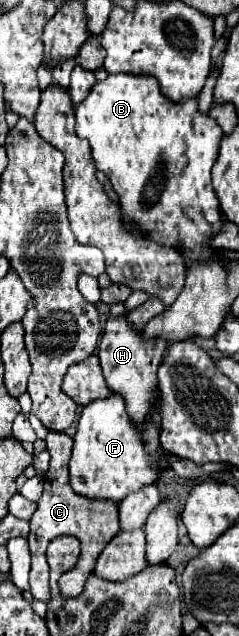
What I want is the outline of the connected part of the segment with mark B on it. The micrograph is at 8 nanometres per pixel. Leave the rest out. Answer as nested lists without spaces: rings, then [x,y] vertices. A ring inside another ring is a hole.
[[[117,74],[117,76],[107,76],[105,80],[97,82],[93,88],[91,88],[91,94],[75,106],[75,116],[77,116],[77,136],[79,138],[85,138],[89,140],[91,144],[91,154],[93,154],[93,160],[95,160],[95,168],[105,172],[107,178],[111,180],[115,192],[119,194],[119,204],[123,208],[123,220],[127,224],[133,224],[135,228],[147,232],[155,242],[161,242],[161,244],[167,244],[167,246],[183,246],[185,250],[193,252],[191,256],[185,258],[185,262],[189,264],[189,260],[197,260],[197,258],[207,258],[211,254],[211,246],[209,246],[209,236],[219,232],[221,228],[221,216],[219,216],[219,200],[217,200],[217,194],[213,190],[213,184],[211,184],[211,168],[217,160],[217,154],[219,154],[219,142],[221,142],[221,136],[223,136],[223,130],[221,126],[209,118],[205,112],[199,110],[197,106],[197,98],[187,98],[187,100],[179,100],[179,102],[171,102],[161,90],[159,90],[159,82],[153,78],[153,76],[135,76],[135,74]]]

